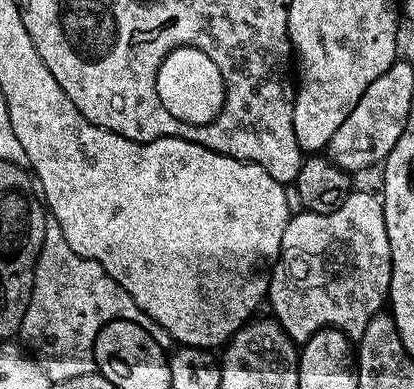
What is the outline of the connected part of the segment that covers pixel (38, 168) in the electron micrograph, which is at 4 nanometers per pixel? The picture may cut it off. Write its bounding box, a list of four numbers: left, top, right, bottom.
[23,86,291,350]

